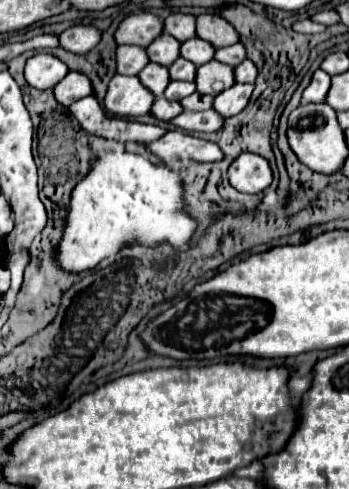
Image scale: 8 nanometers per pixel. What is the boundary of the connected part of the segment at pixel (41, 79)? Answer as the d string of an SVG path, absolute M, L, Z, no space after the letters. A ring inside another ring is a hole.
M36 53L26 61L26 69L24 69L24 77L28 85L36 89L54 87L58 81L64 79L66 73L68 73L66 63L62 63L58 57L50 53Z

